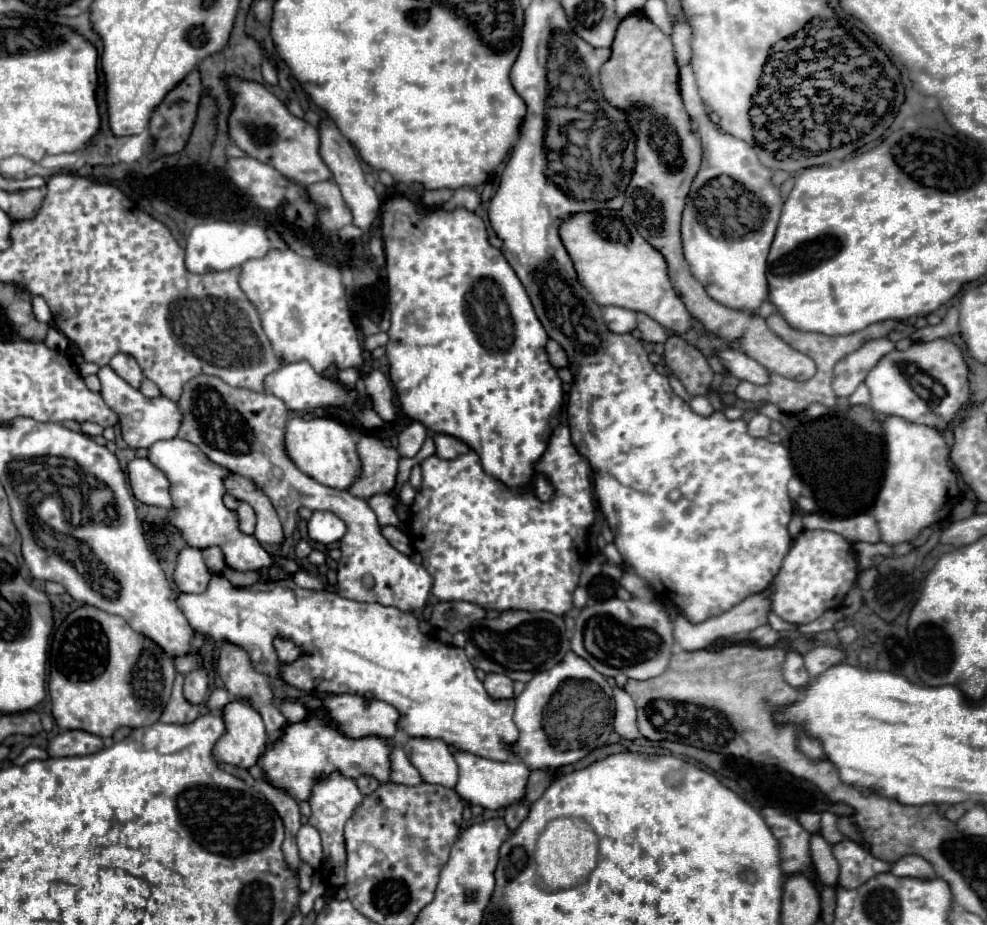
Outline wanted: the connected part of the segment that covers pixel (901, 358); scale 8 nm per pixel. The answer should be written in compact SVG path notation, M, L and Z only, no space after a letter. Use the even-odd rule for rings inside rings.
M946 338L914 342L908 350L892 350L868 372L864 384L870 390L870 408L886 416L900 416L942 430L970 398L968 368L960 348Z

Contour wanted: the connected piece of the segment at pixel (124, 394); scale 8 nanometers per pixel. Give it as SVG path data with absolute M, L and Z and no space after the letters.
M102 366L98 372L98 378L102 382L100 394L102 394L104 402L118 414L120 434L130 448L148 448L158 440L170 440L178 434L182 414L180 414L176 402L162 398L162 396L146 398L140 390L132 388L126 380L122 380L110 366Z

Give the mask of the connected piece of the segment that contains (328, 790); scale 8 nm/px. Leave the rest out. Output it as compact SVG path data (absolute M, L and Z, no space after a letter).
M340 772L328 774L328 778L322 778L314 782L312 794L308 798L308 804L312 808L312 814L308 822L320 830L322 846L324 846L324 860L322 860L322 876L332 888L340 888L344 884L344 870L346 870L346 846L344 846L344 824L354 814L356 806L362 802L362 794L352 778L342 776Z

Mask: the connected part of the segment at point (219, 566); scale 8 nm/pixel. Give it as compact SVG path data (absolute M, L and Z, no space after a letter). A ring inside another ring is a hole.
M217 546L202 550L205 563L211 573L221 573L226 567L222 551Z

